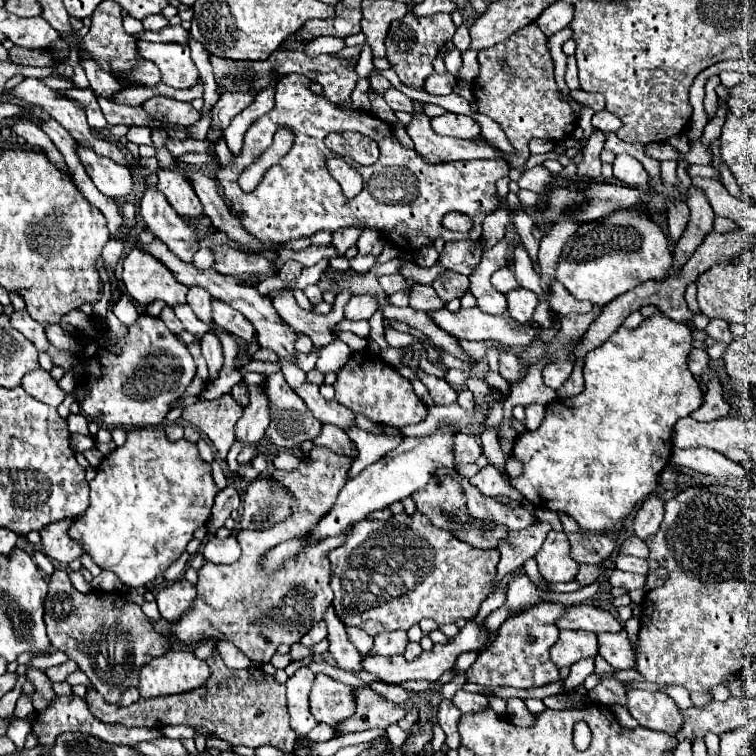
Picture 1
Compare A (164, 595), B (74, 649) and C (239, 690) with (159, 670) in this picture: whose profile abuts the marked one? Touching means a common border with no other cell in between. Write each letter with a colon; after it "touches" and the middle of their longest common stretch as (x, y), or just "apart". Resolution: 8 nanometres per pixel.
A: apart
B: touches (147, 664)
C: touches (187, 690)

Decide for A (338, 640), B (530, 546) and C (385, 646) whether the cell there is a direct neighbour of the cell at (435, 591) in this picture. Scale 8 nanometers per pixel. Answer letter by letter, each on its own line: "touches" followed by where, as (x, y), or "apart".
A: touches (338, 616)
B: touches (496, 566)
C: touches (388, 631)

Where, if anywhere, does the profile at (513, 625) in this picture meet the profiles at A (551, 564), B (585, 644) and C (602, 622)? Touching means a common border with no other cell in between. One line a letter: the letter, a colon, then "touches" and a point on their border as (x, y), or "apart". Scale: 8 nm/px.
A: apart
B: touches (550, 649)
C: touches (558, 618)

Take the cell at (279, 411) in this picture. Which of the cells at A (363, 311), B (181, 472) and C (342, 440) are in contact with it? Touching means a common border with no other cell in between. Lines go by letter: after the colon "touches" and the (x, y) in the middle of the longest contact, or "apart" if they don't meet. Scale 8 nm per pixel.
A: apart
B: apart
C: touches (318, 433)

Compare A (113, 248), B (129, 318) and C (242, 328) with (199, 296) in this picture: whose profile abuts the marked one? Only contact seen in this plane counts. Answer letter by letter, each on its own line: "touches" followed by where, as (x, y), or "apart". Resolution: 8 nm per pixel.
A: apart
B: apart
C: touches (211, 313)

